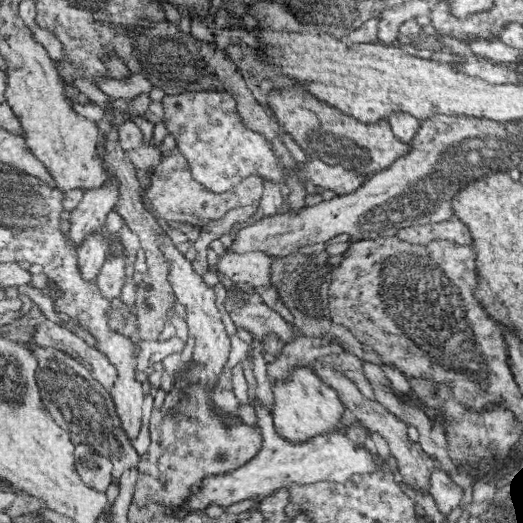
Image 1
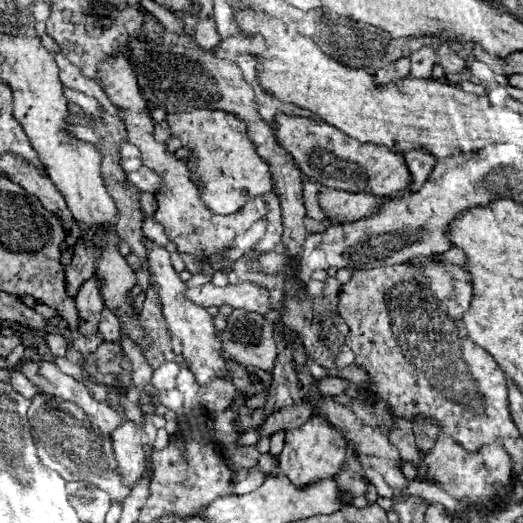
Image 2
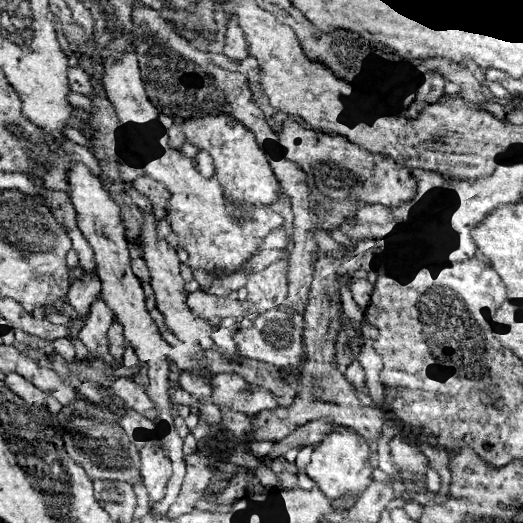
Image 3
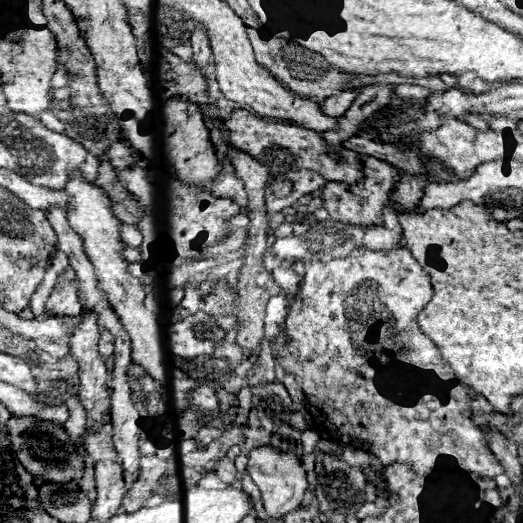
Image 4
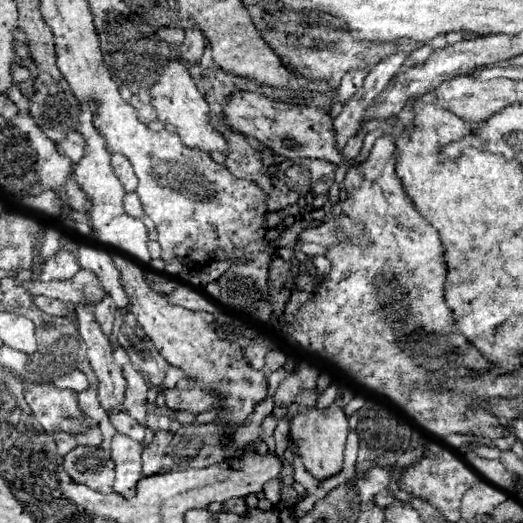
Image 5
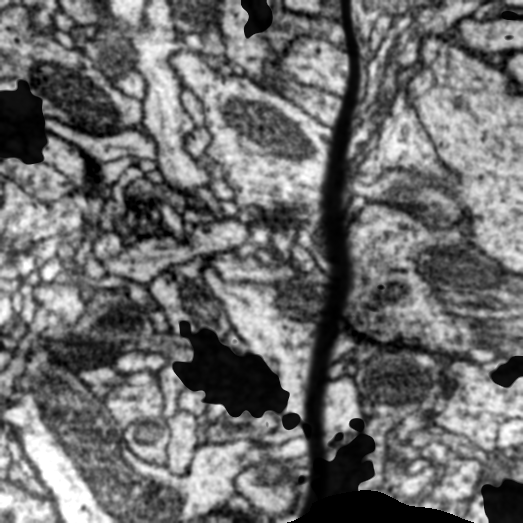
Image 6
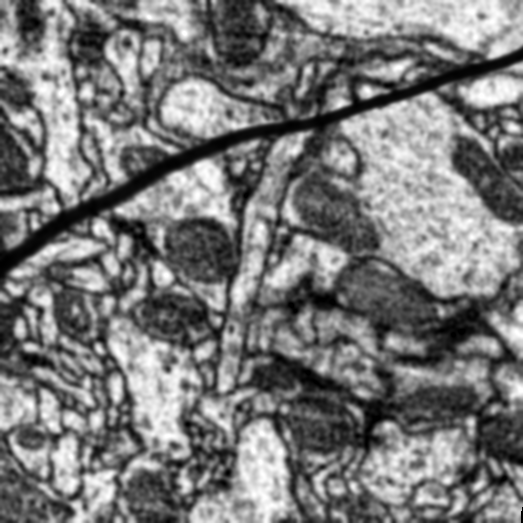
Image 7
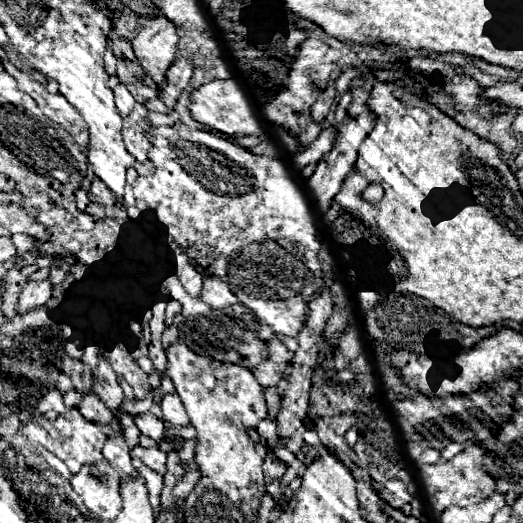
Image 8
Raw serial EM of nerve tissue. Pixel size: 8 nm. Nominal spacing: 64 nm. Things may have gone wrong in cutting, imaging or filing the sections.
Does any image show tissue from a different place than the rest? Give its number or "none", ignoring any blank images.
none

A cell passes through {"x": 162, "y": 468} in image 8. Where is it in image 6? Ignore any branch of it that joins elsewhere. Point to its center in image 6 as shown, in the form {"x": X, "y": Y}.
{"x": 192, "y": 403}

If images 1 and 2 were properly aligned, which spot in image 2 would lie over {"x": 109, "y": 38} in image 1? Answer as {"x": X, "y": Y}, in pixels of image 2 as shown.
{"x": 121, "y": 60}

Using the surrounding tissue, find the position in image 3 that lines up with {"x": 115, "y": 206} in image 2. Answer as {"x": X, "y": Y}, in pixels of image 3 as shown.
{"x": 127, "y": 214}

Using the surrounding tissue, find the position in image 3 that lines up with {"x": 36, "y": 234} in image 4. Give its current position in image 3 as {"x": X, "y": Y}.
{"x": 49, "y": 242}

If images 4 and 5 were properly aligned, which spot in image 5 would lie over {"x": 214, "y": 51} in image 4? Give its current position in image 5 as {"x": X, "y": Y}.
{"x": 212, "y": 30}

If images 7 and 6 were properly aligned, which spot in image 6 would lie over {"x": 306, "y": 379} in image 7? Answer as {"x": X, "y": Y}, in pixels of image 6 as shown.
{"x": 377, "y": 344}

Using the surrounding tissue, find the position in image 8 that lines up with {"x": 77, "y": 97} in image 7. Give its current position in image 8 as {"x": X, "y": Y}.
{"x": 116, "y": 95}

